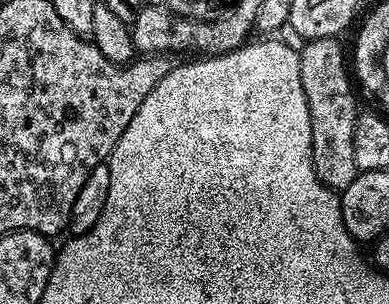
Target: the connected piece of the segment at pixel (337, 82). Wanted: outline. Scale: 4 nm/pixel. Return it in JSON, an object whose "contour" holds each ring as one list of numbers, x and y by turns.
{"contour":[[335,38,309,40,302,45,299,52,301,86,305,90,309,106,313,170,322,184,332,190,348,188,360,173,357,158,353,154,353,130,357,126,361,108,355,105,349,60,345,55,345,48,343,52,339,43]]}

